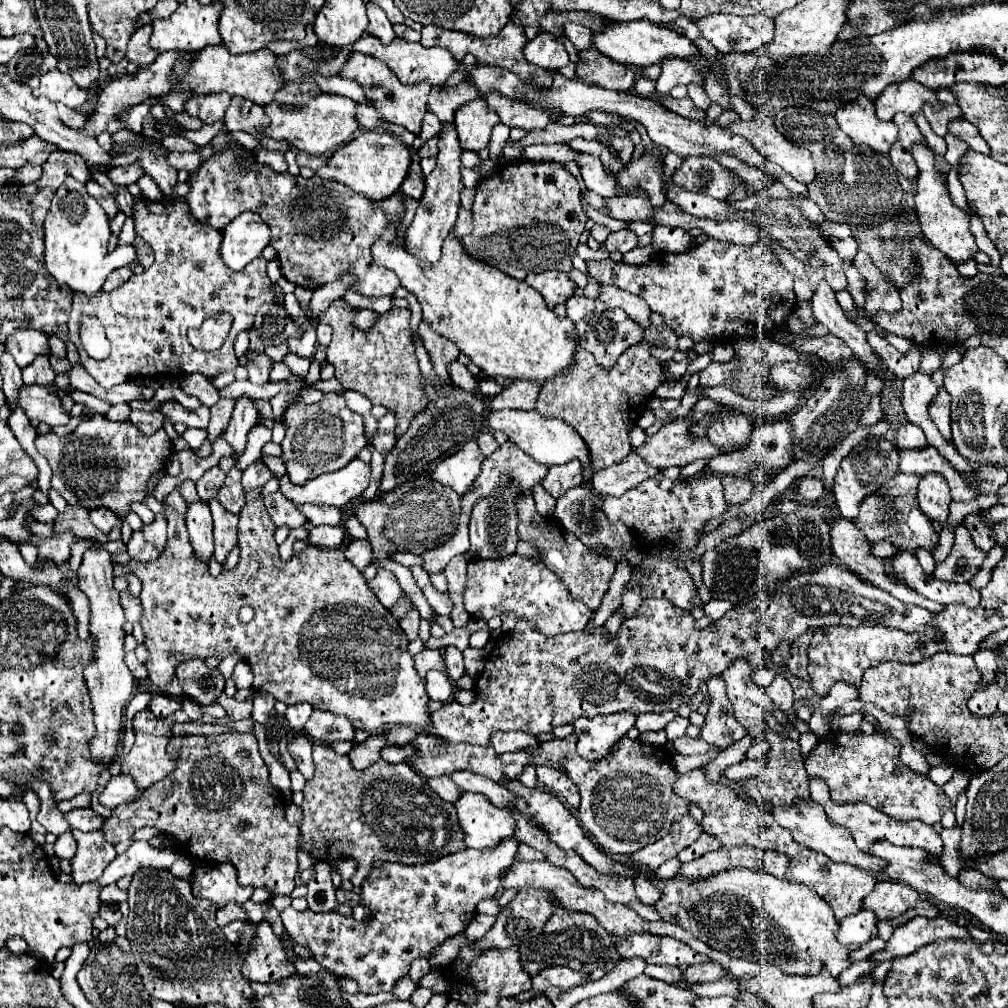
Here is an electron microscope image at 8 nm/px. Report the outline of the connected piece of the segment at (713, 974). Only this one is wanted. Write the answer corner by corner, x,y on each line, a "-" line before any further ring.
698,963
698,965
690,965
684,973
682,973
682,981
680,985
696,985
696,983
706,983
706,981
718,981
724,975
724,971
720,969
720,965
716,963

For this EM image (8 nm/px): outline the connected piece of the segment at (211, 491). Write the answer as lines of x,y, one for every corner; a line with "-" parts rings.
212,467
212,469
208,469
208,471
196,481
196,489
198,489
200,499
202,499
204,503
216,499
218,489
222,487
224,479
226,479
226,473
224,473
220,467

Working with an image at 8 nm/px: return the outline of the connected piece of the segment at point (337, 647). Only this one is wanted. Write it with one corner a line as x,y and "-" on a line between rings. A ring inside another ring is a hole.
260,499
248,501
239,514
237,543
240,547
240,557
238,564
230,571
222,571
216,577
210,577
208,567
202,563
196,563
192,557
192,547
190,547
190,539
188,539
188,531
186,531
186,523
184,523
184,515
176,513
174,509
168,507
168,545
166,545
166,557
160,557
154,563
140,563
136,565
134,573
140,577
142,581
142,593
140,593
140,601
144,607
144,619
142,619
142,629
146,633
146,647
150,651
150,661
148,661
148,673
150,673
150,681
158,687
158,691
162,693
170,693
170,695
182,695
182,689
178,685
178,679
174,675
174,667
180,661
186,661
188,657
228,657
232,653
236,653
242,661
246,661
252,667
254,673
254,691
262,691
262,693
270,693
274,695
278,701
284,701
286,705
296,705
302,701
308,701
314,709
324,709
342,717
348,717
352,721
354,729
366,729
368,733
376,733
380,727
384,727
386,723
394,723
394,725
414,725
414,727
426,727
430,723
430,715
426,711
426,703
428,703
428,693
426,693
426,681
420,679
420,675
414,669
414,659
410,659
408,655
408,639
404,637
398,621
390,615
388,609
384,609
380,605
380,601
374,597
374,593
368,589
366,579
362,577
362,573
344,557
342,549
316,549
316,547
308,547
306,551
294,555
288,563
282,563
279,555
279,546
274,541
275,525
270,519
270,515
264,509
264,503
-
244,605
252,605
254,607
254,619
250,623
242,623
238,617
240,607
-
168,653
178,653
176,657
168,657

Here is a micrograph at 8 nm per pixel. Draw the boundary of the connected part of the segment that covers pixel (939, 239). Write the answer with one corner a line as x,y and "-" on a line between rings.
918,143
918,145
912,145
912,155
918,165
914,201
916,201
916,213
918,213
918,221
920,221
924,237
954,263
964,263
964,261
972,259
978,253
978,247
976,247
972,231
970,231
970,215
966,211
958,209
950,201
946,179
934,167
934,151
930,147
924,147

